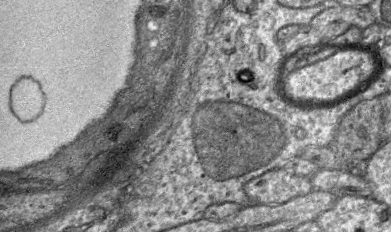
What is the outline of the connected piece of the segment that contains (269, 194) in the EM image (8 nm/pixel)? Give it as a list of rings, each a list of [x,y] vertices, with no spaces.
[[[283,168],[267,171],[244,185],[251,203],[256,204],[282,204],[313,189],[310,177],[293,174]]]

